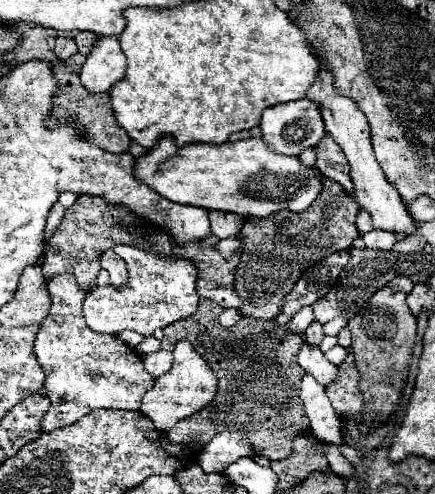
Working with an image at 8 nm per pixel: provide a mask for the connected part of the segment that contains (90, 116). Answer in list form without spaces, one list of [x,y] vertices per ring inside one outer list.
[[[54,64],[52,70],[54,70],[54,76],[56,76],[58,82],[60,82],[60,90],[58,90],[56,96],[54,96],[54,104],[56,104],[54,118],[58,118],[58,120],[76,118],[80,130],[82,130],[96,146],[100,146],[100,148],[104,148],[104,150],[110,150],[110,152],[126,152],[126,148],[130,146],[130,136],[128,136],[128,134],[118,126],[118,122],[116,122],[116,116],[114,116],[112,104],[110,104],[110,94],[108,94],[108,92],[102,92],[102,94],[88,92],[88,90],[82,86],[80,76],[78,76],[72,68],[66,68],[66,66],[62,66],[62,64]]]

